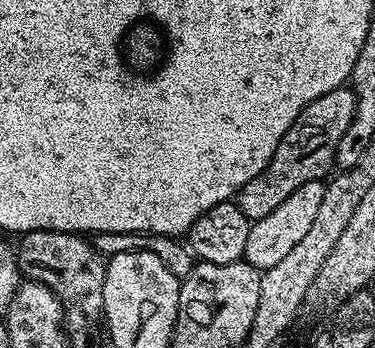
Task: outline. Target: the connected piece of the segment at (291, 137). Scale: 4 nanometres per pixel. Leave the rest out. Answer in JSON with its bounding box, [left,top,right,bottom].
[234,85,356,221]

